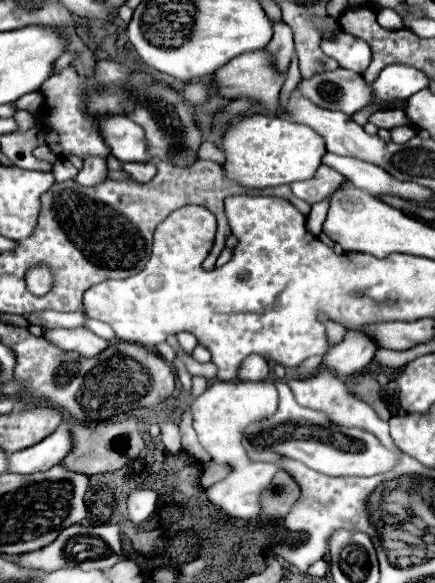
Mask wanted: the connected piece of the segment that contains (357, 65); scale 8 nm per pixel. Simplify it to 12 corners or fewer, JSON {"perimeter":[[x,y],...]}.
{"perimeter":[[338,32],[322,52],[362,74],[370,64],[364,40]]}

